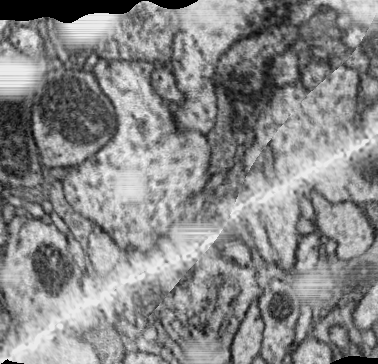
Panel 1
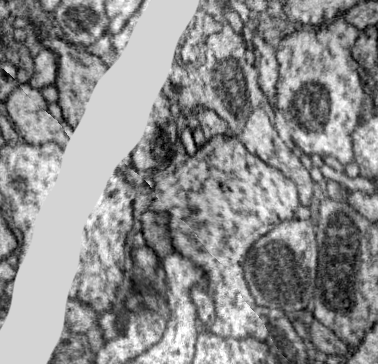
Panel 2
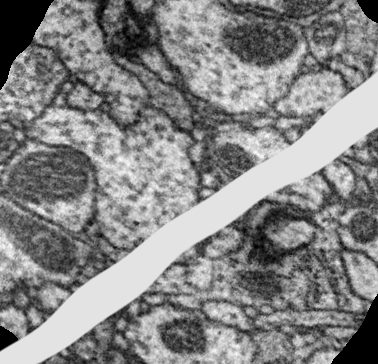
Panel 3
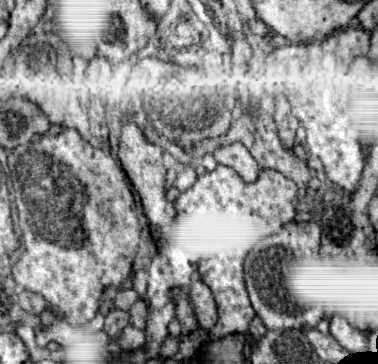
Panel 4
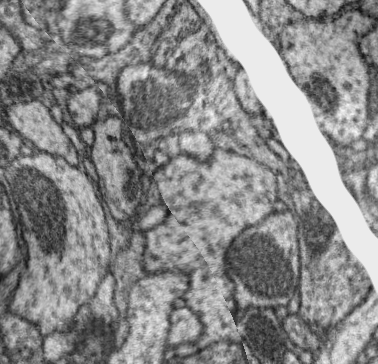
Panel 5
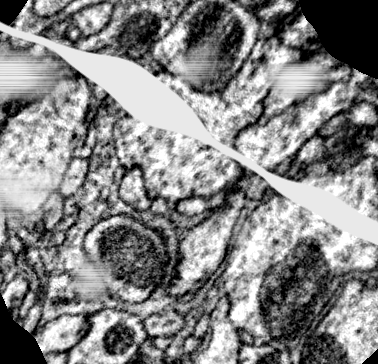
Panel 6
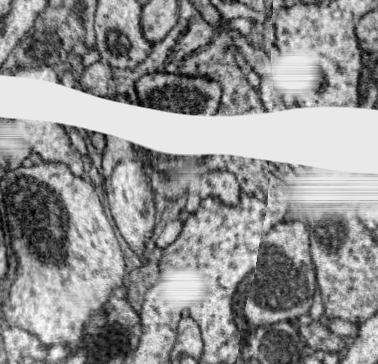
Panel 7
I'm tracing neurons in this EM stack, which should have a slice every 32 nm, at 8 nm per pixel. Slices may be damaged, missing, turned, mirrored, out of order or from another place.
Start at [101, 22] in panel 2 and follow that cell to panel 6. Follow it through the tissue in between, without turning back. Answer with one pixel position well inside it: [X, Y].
[111, 342]

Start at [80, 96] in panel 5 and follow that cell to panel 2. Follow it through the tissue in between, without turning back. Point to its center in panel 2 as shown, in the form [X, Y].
[46, 62]

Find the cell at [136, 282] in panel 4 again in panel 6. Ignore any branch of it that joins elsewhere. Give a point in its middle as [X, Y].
[311, 150]

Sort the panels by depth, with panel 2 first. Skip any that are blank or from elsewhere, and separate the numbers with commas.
2, 1, 3, 5, 7, 6, 4

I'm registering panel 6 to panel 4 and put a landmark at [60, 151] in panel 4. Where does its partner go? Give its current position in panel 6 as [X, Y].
[253, 314]

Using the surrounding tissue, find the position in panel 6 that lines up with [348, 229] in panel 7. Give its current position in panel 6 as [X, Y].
[126, 18]

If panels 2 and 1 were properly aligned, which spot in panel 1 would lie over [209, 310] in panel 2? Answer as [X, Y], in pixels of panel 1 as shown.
[162, 85]

